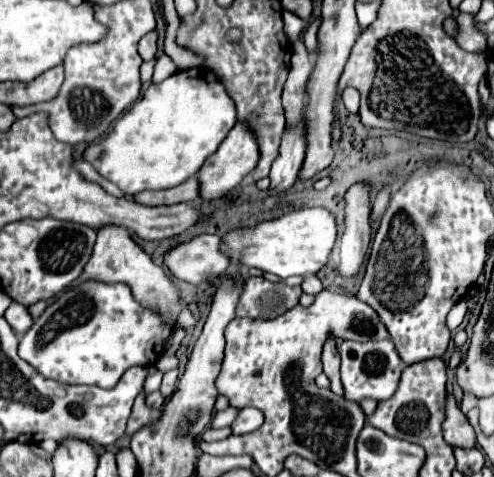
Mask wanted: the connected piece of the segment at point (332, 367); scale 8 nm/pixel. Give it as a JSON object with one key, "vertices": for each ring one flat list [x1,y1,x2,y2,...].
{"vertices":[[328,338,324,344,322,352,322,364,324,364,324,374,330,378,330,390,334,394,344,394,342,382,340,382,340,358,338,358,338,346,334,338]]}

